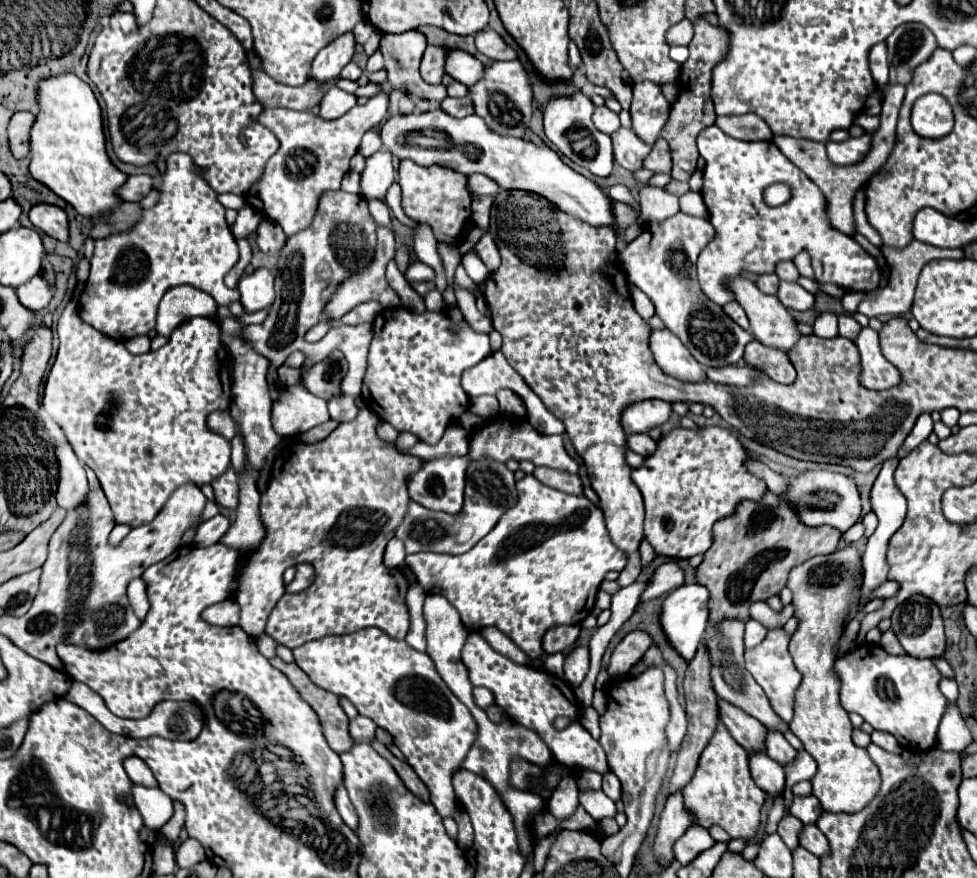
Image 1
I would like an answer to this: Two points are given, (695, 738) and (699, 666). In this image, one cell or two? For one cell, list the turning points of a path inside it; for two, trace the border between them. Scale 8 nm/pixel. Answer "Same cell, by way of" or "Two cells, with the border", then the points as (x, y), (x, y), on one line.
Same cell, by way of (702, 702)

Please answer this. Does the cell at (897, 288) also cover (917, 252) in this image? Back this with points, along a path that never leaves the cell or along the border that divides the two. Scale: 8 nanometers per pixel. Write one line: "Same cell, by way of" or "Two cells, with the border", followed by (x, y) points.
Same cell, by way of (896, 280)

